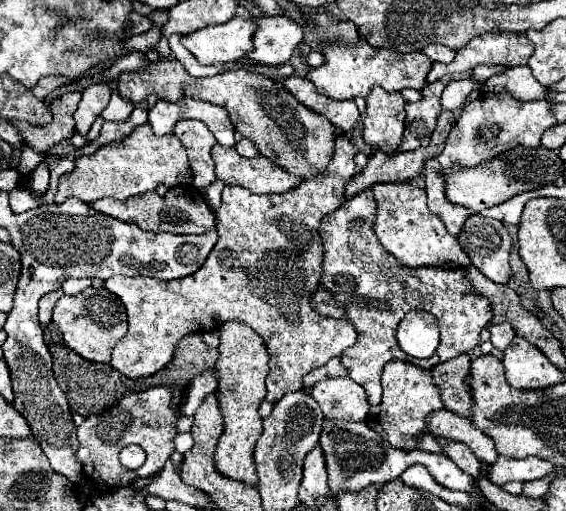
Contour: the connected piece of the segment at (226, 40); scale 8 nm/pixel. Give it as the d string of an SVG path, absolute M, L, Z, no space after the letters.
M233 17L227 23L183 35L181 43L197 57L201 65L225 65L245 59L253 51L255 31L257 23L253 19Z

